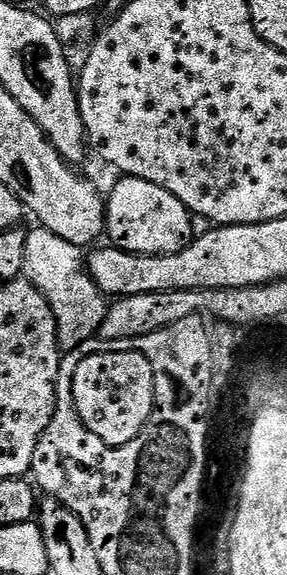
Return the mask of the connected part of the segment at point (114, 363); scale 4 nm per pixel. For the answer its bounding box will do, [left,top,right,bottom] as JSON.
[71,351,153,448]

